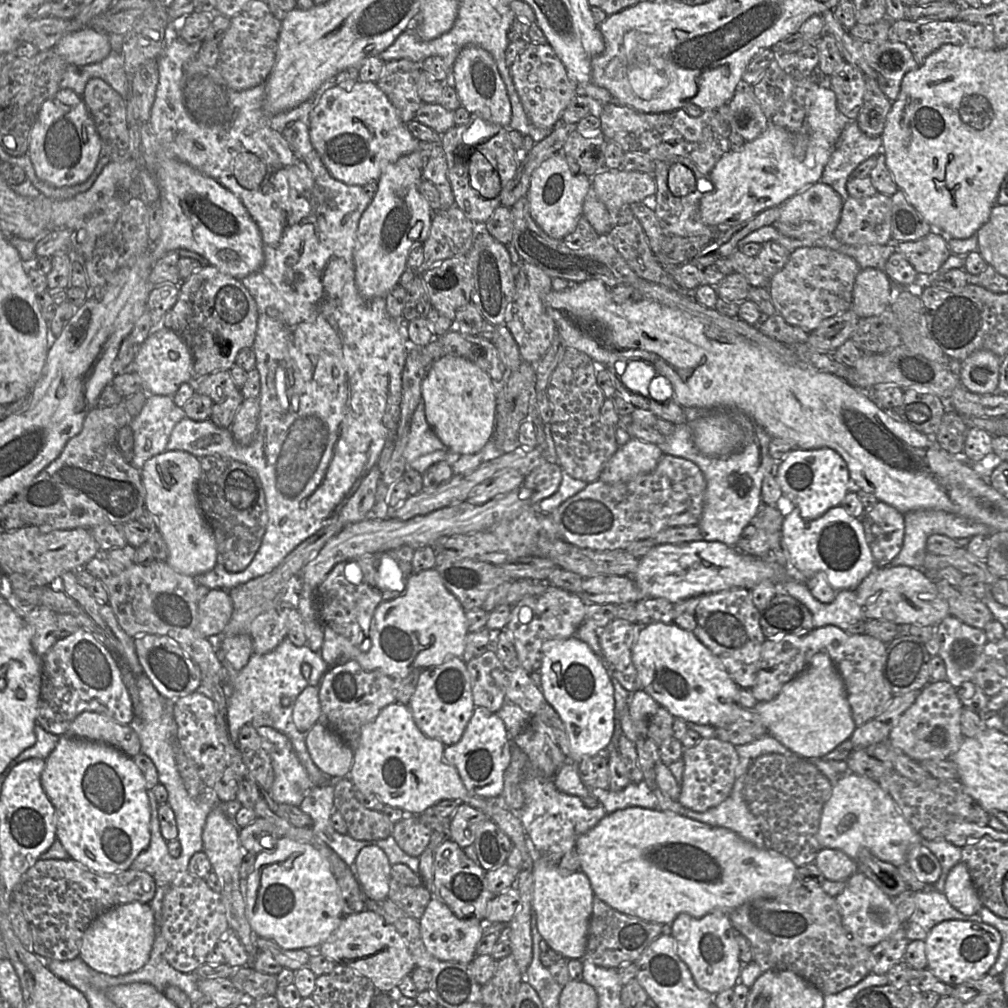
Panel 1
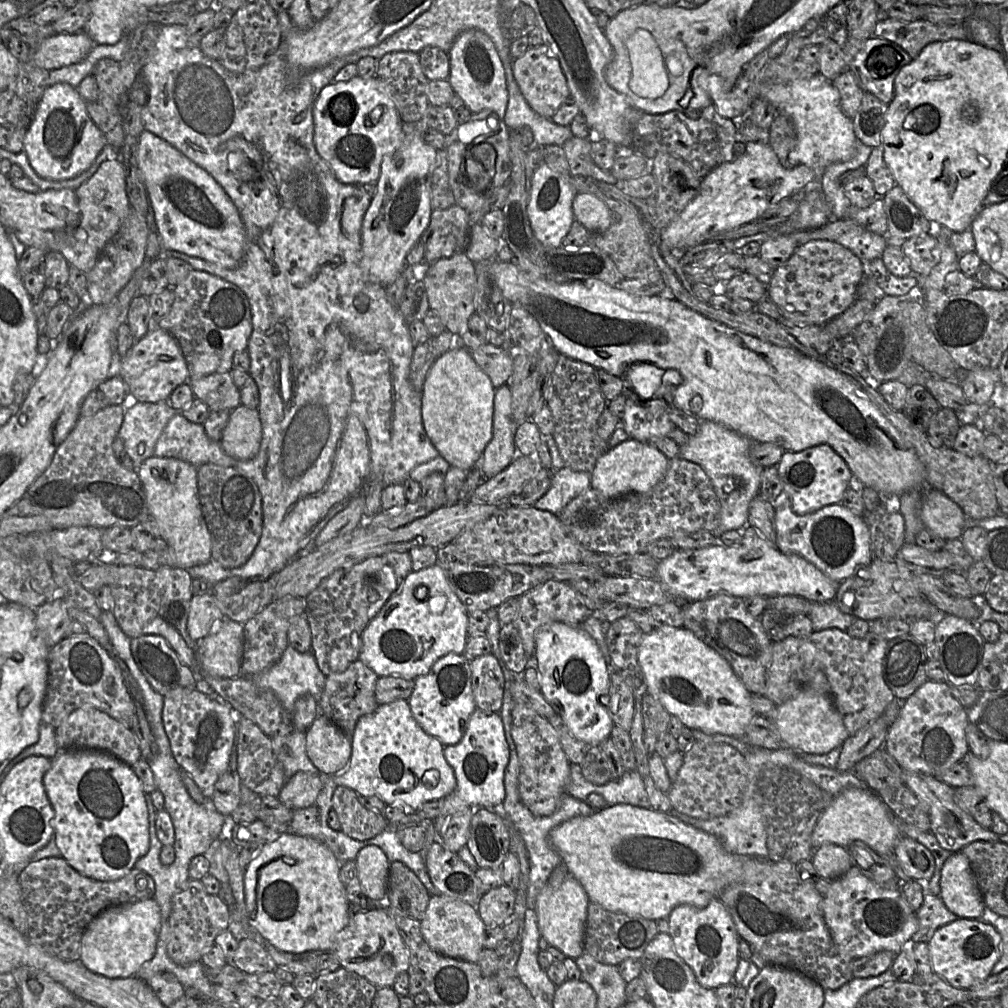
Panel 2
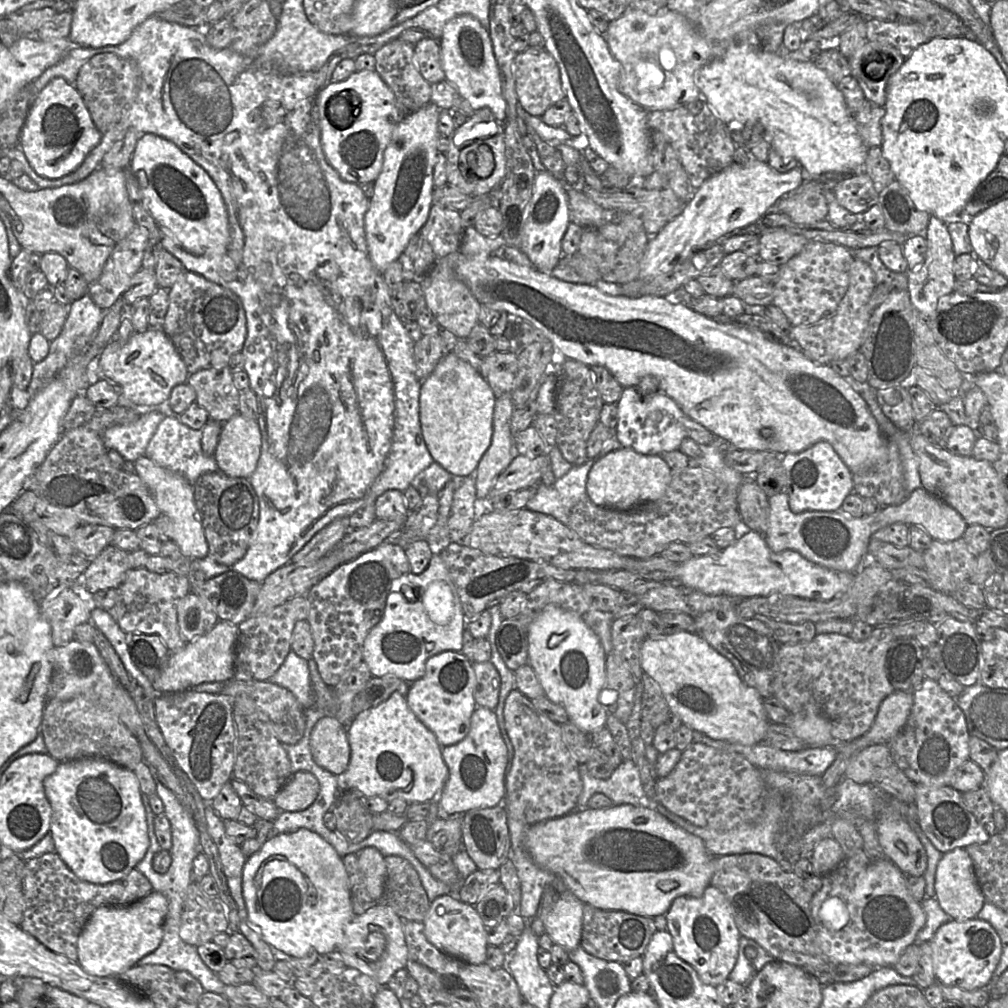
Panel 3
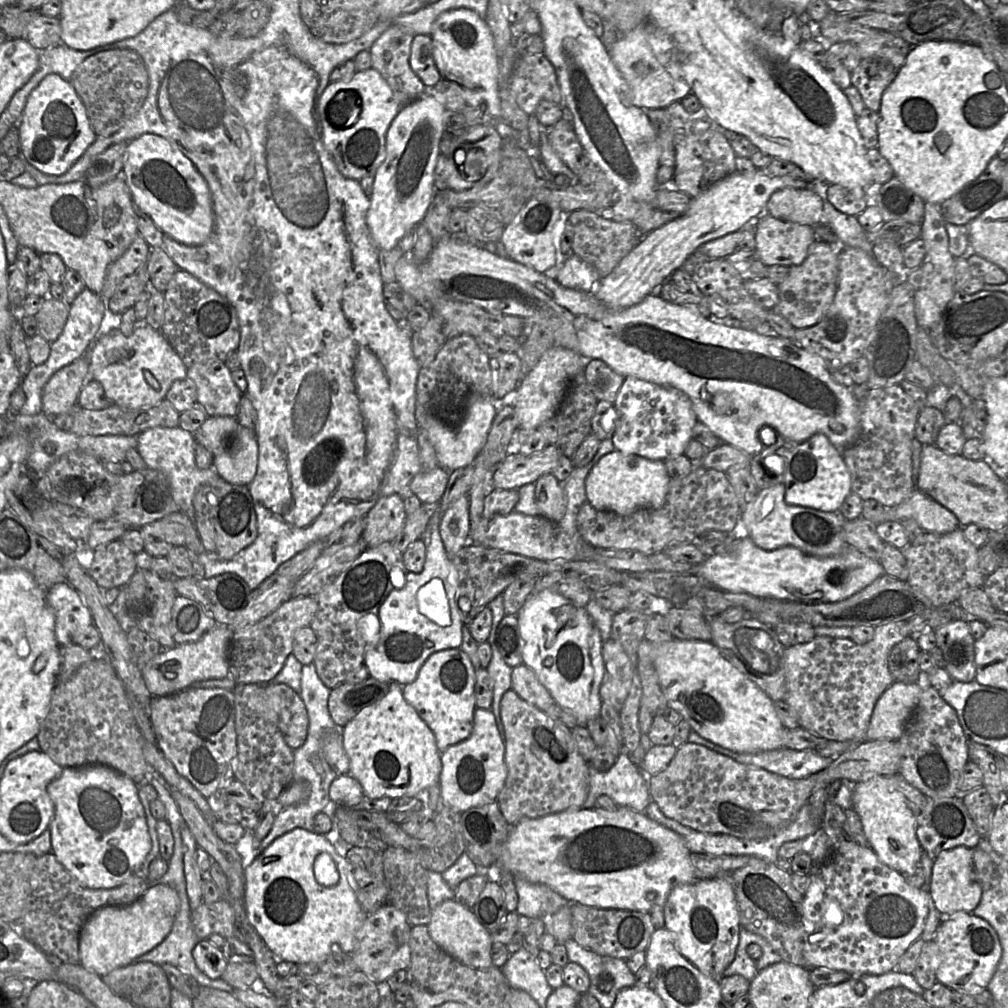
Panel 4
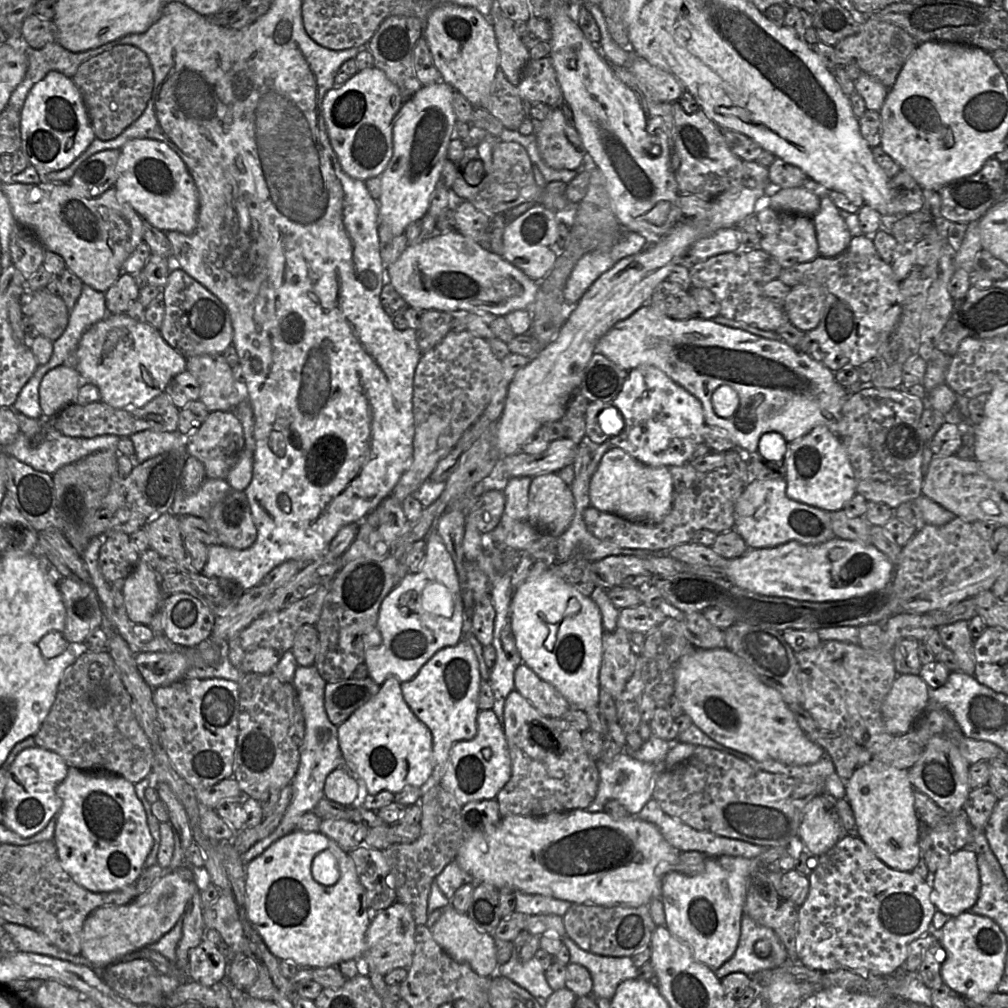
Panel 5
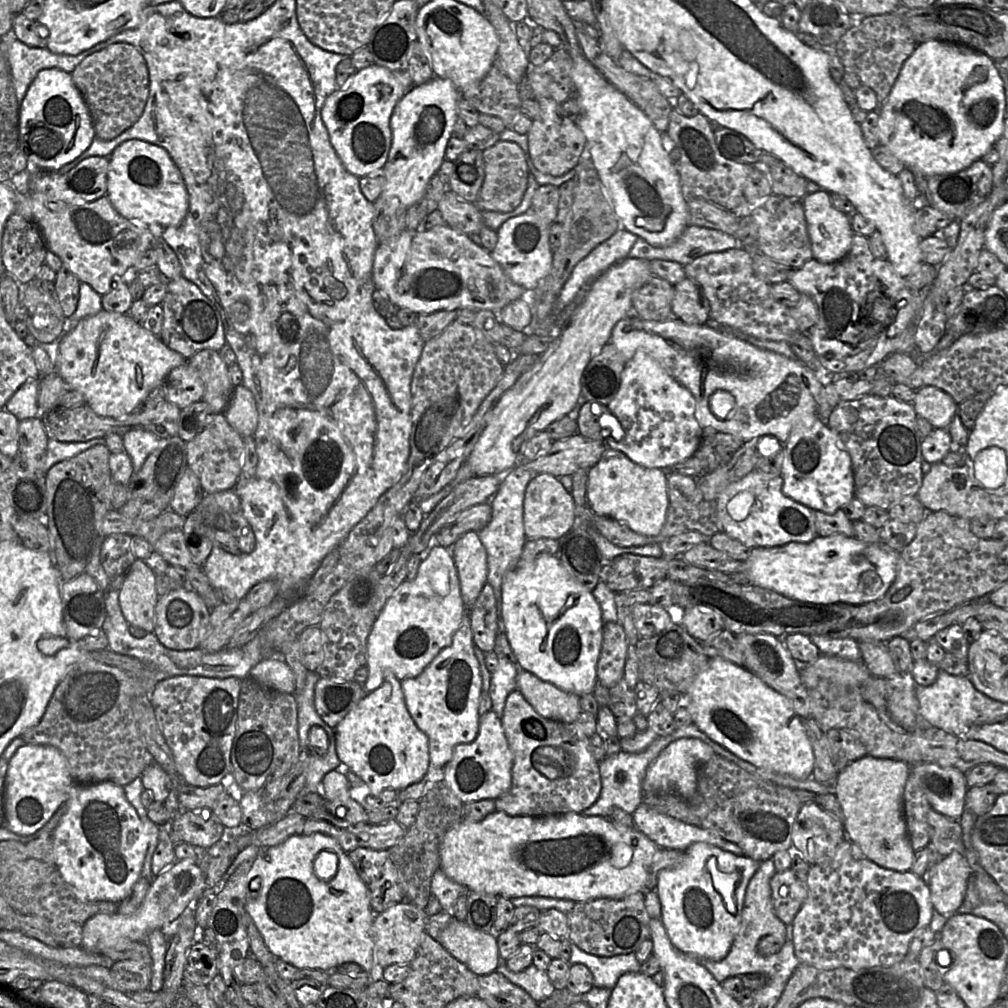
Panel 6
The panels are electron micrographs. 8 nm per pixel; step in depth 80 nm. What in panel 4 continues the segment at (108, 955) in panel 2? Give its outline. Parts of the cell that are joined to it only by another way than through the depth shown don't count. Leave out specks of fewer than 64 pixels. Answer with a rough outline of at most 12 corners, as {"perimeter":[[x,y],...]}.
{"perimeter":[[163,883],[92,912],[80,964],[104,976],[159,945],[180,907]]}

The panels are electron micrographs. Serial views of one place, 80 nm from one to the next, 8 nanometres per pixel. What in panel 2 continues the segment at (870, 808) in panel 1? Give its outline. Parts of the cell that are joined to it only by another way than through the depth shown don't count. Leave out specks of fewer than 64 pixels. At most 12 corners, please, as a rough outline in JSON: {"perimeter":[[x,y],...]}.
{"perimeter":[[850,787],[813,829],[817,849],[861,840],[890,855],[902,835],[876,792]]}

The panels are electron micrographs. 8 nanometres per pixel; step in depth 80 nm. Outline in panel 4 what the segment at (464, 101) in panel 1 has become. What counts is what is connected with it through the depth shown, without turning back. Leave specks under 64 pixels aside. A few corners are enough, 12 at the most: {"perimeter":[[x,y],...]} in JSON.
{"perimeter":[[448,10],[430,36],[442,80],[499,119],[499,60],[486,21]]}

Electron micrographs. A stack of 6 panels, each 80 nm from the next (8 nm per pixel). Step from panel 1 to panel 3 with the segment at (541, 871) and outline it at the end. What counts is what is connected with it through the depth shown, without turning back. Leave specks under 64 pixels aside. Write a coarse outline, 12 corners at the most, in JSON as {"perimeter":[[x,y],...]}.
{"perimeter":[[560,894],[544,927],[567,952],[581,946],[584,903]]}

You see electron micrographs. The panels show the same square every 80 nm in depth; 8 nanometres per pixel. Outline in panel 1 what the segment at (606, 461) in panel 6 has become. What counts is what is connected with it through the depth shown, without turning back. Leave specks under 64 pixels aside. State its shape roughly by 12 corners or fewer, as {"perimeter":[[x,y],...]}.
{"perimeter":[[632,437],[618,447],[599,479],[615,483],[649,473],[658,445]]}

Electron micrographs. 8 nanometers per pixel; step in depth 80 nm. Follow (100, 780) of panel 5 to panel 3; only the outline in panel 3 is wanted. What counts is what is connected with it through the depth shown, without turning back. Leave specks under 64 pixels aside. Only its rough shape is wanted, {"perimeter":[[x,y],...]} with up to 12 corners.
{"perimeter":[[102,758],[45,778],[55,853],[94,884],[150,841],[139,781]]}

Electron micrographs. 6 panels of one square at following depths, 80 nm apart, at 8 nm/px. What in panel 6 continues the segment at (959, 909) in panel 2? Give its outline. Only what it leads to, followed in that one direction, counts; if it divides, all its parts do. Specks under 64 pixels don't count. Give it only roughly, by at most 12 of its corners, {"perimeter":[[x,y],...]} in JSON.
{"perimeter":[[958,852],[929,868],[930,901],[944,916],[964,901],[972,869]]}

